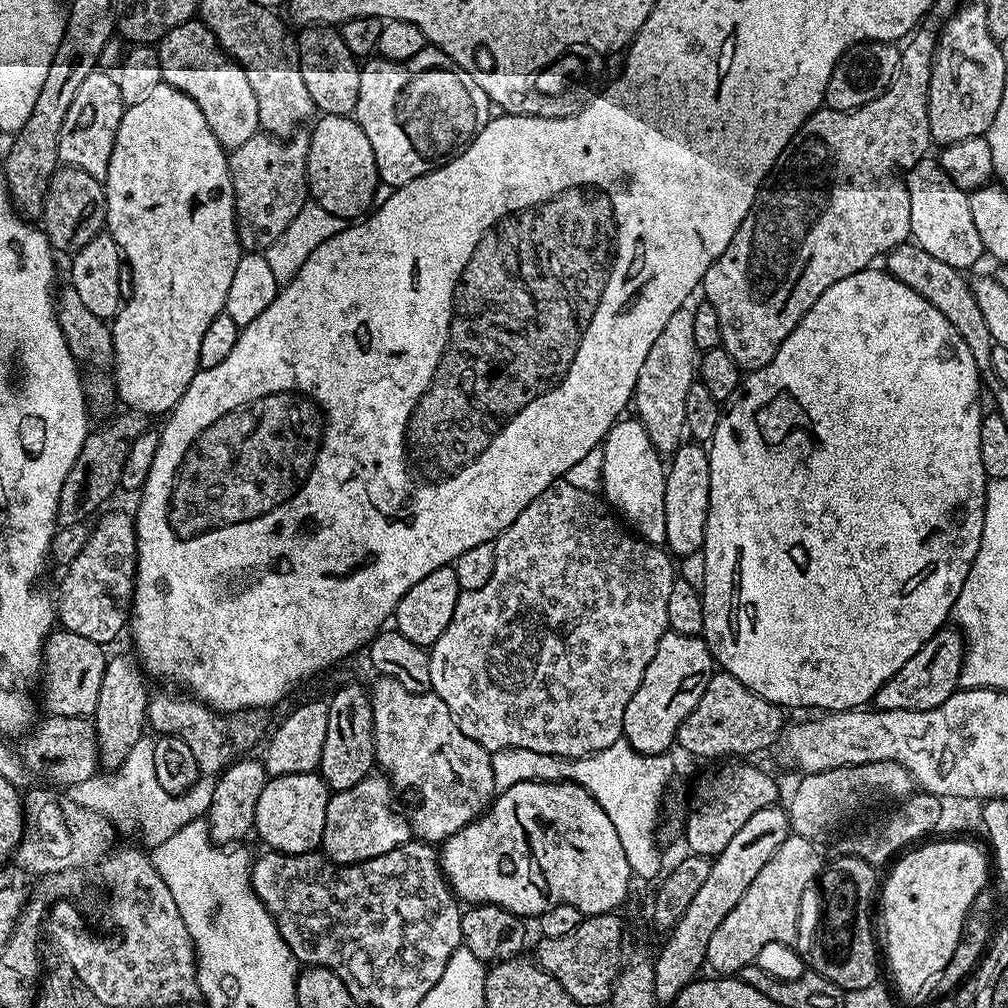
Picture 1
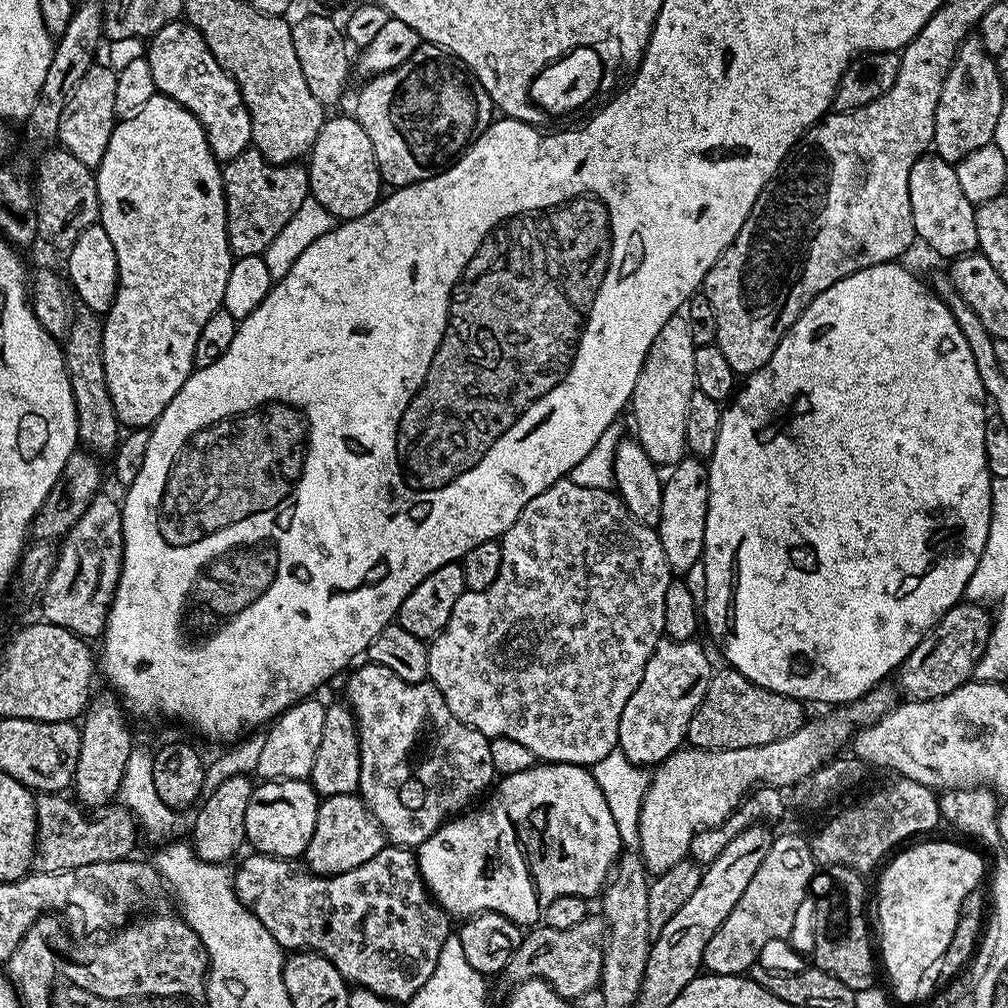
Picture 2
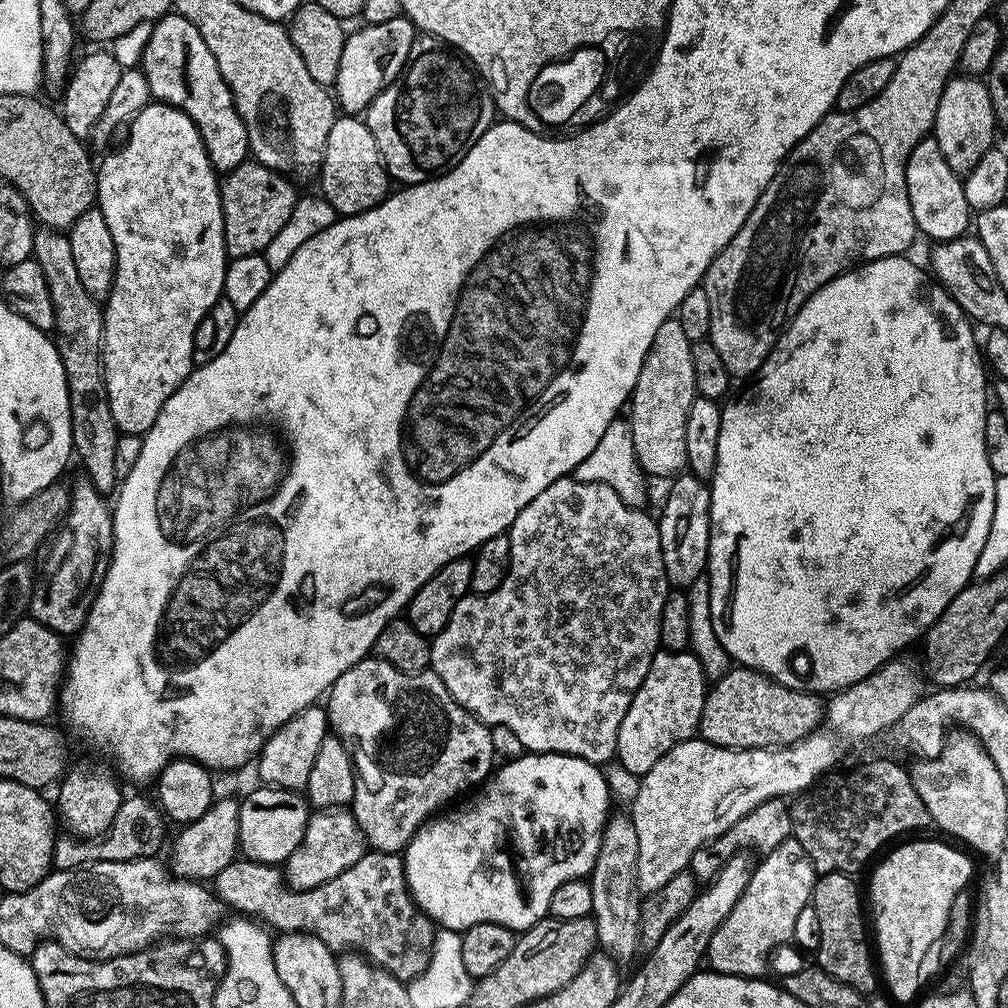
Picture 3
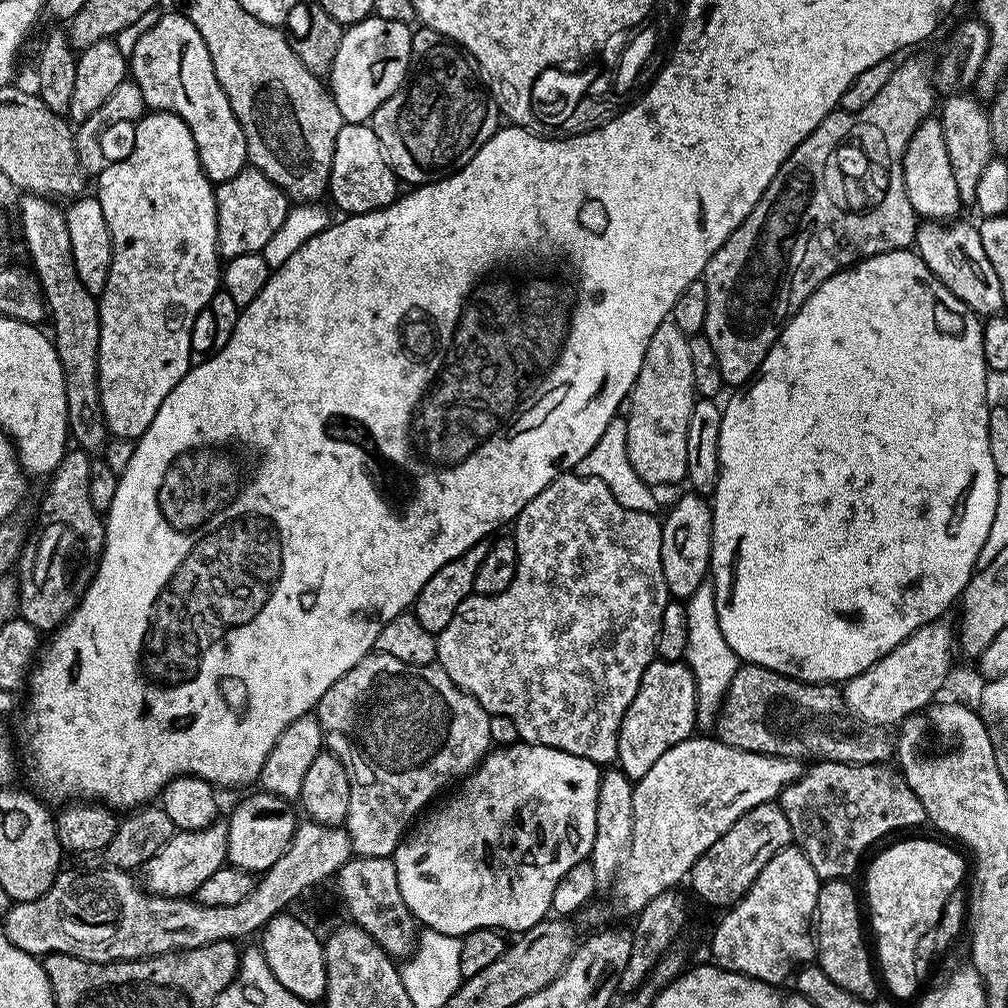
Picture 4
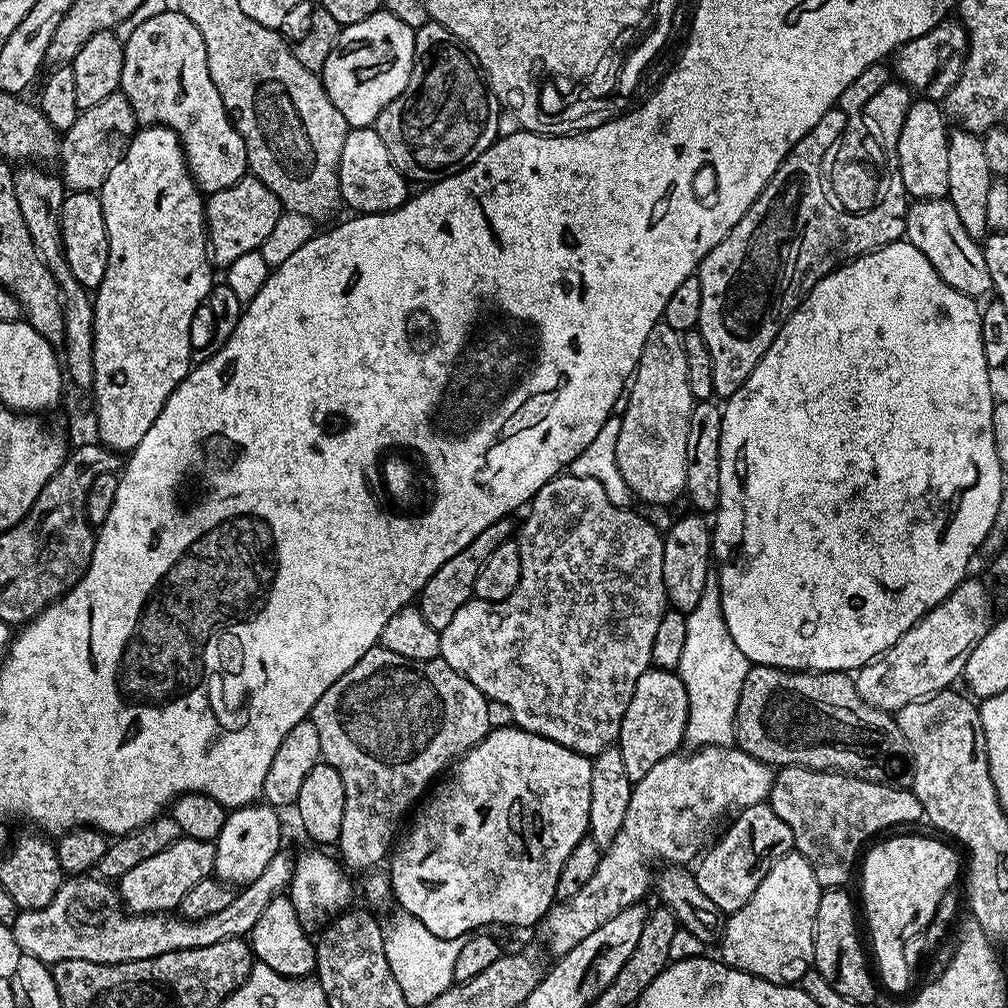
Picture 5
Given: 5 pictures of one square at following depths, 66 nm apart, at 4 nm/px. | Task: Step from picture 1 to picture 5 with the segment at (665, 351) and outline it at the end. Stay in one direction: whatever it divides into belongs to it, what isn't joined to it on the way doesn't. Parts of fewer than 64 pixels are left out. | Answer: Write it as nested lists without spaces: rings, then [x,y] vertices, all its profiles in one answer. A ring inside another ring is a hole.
[[[657,322],[650,330],[650,334],[646,334],[646,340],[640,342],[640,355],[635,357],[634,375],[627,385],[623,404],[624,412],[619,413],[620,425],[614,440],[614,468],[624,486],[627,499],[633,500],[631,503],[637,509],[645,508],[640,509],[645,513],[668,512],[675,504],[683,505],[688,495],[686,438],[690,434],[694,401],[690,394],[690,378],[686,376],[686,354],[682,354],[682,342],[677,329]]]

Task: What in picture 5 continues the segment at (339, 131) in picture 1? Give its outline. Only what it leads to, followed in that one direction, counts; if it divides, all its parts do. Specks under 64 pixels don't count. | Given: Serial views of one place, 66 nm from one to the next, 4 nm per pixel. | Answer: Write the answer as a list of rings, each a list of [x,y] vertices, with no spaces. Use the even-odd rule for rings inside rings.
[[[379,130],[356,132],[348,143],[344,162],[344,191],[349,205],[357,213],[385,216],[401,212],[414,199],[413,181],[400,167],[396,155],[386,146]]]

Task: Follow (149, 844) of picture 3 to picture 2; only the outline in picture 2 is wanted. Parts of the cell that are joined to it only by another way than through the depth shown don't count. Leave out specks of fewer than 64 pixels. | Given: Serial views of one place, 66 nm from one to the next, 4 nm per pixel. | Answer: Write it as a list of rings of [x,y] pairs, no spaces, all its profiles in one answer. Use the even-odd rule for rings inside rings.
[[[40,794],[36,799],[37,832],[34,868],[38,872],[64,872],[88,863],[121,859],[136,844],[138,821],[123,806],[108,806],[89,814],[64,794]]]

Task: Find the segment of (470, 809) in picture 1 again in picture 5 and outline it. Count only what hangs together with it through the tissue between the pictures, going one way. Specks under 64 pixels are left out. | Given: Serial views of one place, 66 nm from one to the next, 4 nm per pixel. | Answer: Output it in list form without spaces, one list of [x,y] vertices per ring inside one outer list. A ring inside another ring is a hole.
[[[386,642],[372,644],[358,662],[322,690],[318,702],[314,702],[310,719],[314,730],[318,730],[318,743],[322,746],[321,765],[338,774],[346,794],[346,822],[338,852],[353,877],[372,876],[385,867],[390,848],[384,843],[393,839],[392,831],[396,823],[397,828],[401,823],[404,807],[455,748],[471,743],[484,732],[488,727],[489,701],[489,693],[456,664],[444,658],[427,660],[407,656]]]

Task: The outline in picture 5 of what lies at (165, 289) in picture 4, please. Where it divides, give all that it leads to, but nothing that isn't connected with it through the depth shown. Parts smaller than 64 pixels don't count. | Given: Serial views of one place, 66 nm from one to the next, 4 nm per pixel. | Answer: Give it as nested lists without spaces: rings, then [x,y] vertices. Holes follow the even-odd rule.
[[[152,134],[148,140],[133,139],[128,145],[124,157],[118,162],[110,182],[102,193],[104,209],[106,210],[106,222],[108,223],[108,261],[106,262],[106,274],[102,274],[99,284],[95,285],[96,305],[92,308],[92,436],[91,439],[103,450],[116,454],[123,458],[131,457],[138,450],[142,438],[150,434],[150,426],[162,418],[162,410],[170,402],[174,390],[186,379],[194,367],[194,343],[192,344],[192,323],[196,320],[196,307],[203,305],[208,299],[208,289],[214,283],[213,273],[206,255],[206,249],[202,243],[202,200],[196,195],[196,189],[188,181],[188,175],[184,173],[178,148],[171,139],[159,140],[159,135]]]

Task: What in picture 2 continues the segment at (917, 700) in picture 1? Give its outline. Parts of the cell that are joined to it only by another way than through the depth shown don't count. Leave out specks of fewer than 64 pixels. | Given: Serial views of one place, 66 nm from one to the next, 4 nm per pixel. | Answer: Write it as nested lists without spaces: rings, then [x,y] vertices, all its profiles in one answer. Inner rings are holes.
[[[971,602],[956,604],[926,633],[922,642],[914,646],[912,653],[900,665],[899,691],[903,695],[905,692],[908,700],[933,700],[969,683],[978,666],[978,658],[982,658],[986,650],[991,629],[992,617],[983,607]]]

